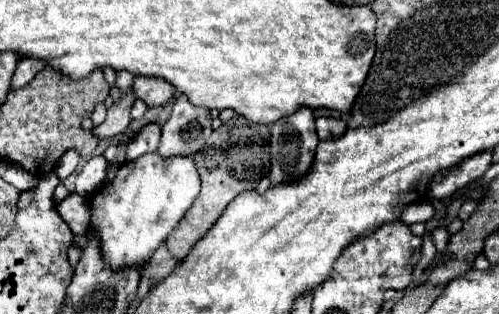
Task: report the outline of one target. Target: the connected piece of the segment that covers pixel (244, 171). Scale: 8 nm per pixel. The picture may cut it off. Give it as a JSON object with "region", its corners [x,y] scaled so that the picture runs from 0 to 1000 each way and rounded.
{"region":[[[469,376],[465,389],[445,395],[425,427],[421,471],[409,471],[397,497],[389,497],[389,522],[405,573],[405,605],[389,637],[389,656],[373,675],[373,694],[365,694],[365,707],[357,713],[357,732],[349,732],[349,745],[341,745],[341,758],[333,764],[333,790],[345,822],[353,822],[357,834],[369,828],[381,790],[433,713],[465,631],[473,631],[481,611],[509,605],[517,580],[541,548],[537,446],[537,401],[497,389],[493,376]]]}

